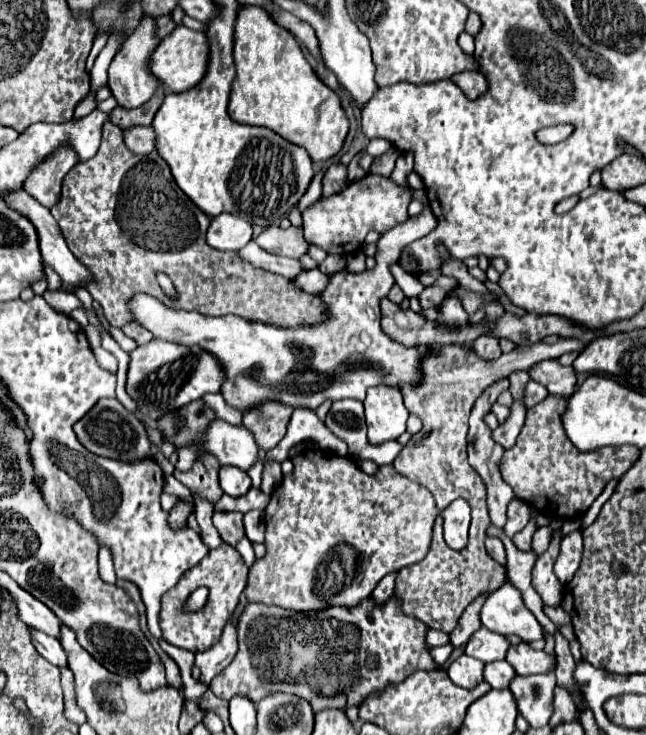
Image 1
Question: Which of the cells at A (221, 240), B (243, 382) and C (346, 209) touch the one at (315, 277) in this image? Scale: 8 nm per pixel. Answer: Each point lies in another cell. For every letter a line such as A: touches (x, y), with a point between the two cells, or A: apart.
A: apart
B: touches (325, 286)
C: apart

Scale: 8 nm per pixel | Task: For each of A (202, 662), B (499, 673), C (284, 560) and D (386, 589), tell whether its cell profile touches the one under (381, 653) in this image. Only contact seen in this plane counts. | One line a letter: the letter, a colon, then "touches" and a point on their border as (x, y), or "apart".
A: touches (234, 655)
B: apart
C: touches (309, 610)
D: touches (381, 604)

